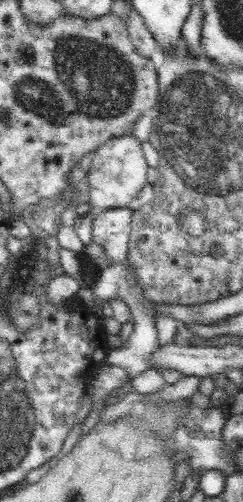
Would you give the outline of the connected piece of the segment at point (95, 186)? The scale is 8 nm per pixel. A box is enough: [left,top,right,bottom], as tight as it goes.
[86,135,147,214]

